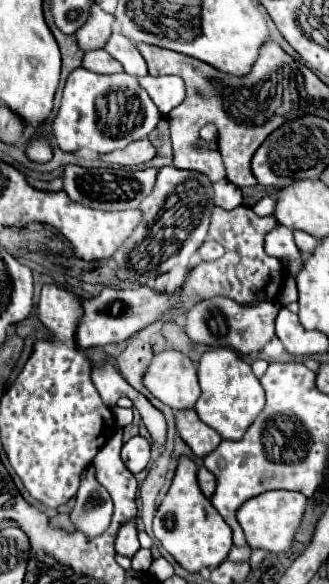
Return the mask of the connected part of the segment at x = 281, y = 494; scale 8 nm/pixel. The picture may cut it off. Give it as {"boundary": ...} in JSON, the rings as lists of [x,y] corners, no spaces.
{"boundary":[[[268,491],[262,495],[256,495],[252,499],[248,499],[246,503],[240,505],[240,509],[236,511],[236,519],[244,531],[246,543],[252,549],[266,549],[272,553],[280,553],[290,549],[292,545],[292,537],[300,527],[304,509],[308,505],[308,499],[302,497],[300,493],[294,491]]]}

